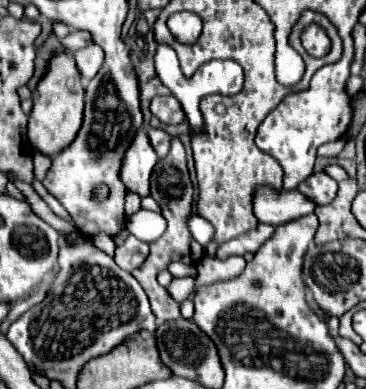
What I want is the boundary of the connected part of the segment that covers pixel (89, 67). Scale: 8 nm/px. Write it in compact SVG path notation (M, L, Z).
M91 44L91 46L85 46L83 50L73 52L73 58L80 75L83 76L82 79L87 81L96 76L97 70L99 70L99 66L103 62L103 50L99 46Z

